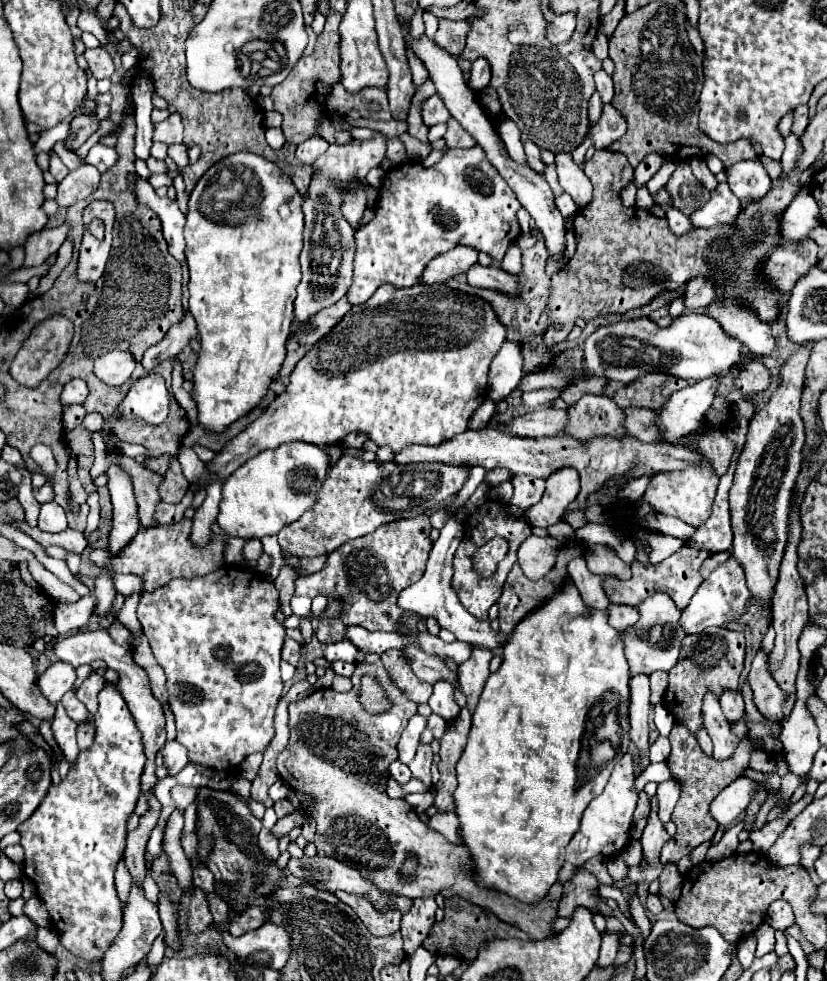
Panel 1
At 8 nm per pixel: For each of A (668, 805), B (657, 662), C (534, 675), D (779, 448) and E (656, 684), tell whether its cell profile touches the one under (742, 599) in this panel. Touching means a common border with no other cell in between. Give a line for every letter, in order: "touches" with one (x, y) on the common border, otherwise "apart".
A: apart
B: touches (681, 624)
C: apart
D: touches (744, 575)
E: apart

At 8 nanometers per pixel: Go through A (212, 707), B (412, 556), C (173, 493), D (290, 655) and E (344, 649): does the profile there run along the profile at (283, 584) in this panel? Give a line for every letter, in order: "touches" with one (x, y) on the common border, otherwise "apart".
A: touches (278, 594)
B: touches (295, 584)
C: apart
D: apart
E: apart

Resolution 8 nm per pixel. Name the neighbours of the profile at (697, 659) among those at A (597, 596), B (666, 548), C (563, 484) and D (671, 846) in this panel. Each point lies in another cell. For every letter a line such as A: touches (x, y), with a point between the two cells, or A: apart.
A: apart
B: apart
C: apart
D: touches (686, 726)

